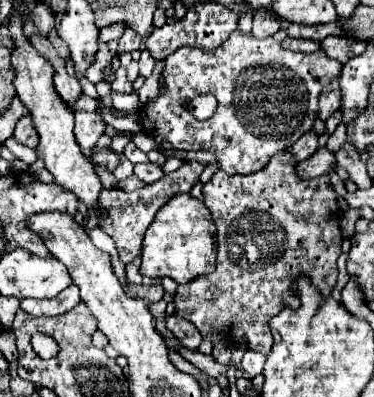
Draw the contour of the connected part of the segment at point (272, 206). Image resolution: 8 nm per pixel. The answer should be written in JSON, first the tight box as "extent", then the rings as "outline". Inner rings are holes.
{"extent":[176,150,342,354],"outline":[[[288,150],[274,154],[268,164],[258,172],[249,175],[229,175],[218,170],[210,182],[204,184],[204,204],[210,208],[218,228],[218,258],[214,274],[194,278],[188,284],[180,284],[176,290],[176,314],[190,320],[206,340],[220,342],[228,340],[238,344],[244,340],[248,348],[268,354],[272,348],[270,318],[284,306],[296,308],[300,304],[292,286],[302,274],[320,290],[322,298],[332,294],[338,278],[336,260],[342,254],[342,234],[338,226],[338,198],[330,188],[330,178],[320,176],[314,180],[302,180],[294,172],[296,160]]]}

